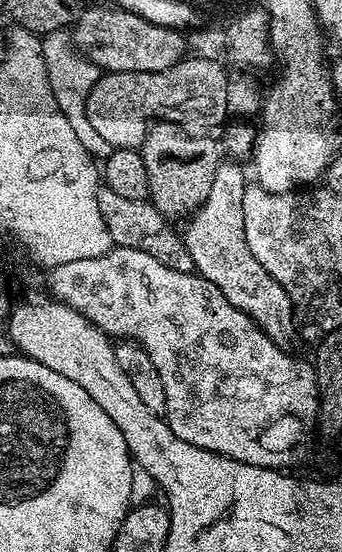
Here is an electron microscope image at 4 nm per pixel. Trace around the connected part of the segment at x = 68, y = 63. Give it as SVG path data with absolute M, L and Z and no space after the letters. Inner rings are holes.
M54 30L53 33L44 35L41 44L42 55L45 58L46 76L49 79L54 99L57 100L57 106L61 108L61 112L64 112L65 118L77 135L77 140L84 145L85 150L97 160L107 158L113 148L94 131L87 116L88 94L101 77L99 67L93 65L75 49L74 43L66 31Z

